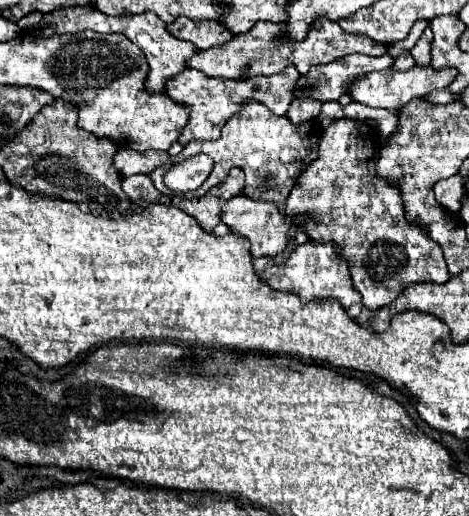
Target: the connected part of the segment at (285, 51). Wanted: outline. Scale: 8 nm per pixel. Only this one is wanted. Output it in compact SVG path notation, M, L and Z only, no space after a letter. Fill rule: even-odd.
M319 17L313 23L313 27L309 27L305 41L285 39L285 29L287 29L287 25L283 25L283 23L261 21L261 23L253 25L245 35L237 35L225 45L197 51L189 59L189 67L199 69L201 73L205 73L209 77L223 77L223 79L241 79L243 75L245 77L275 75L275 73L283 71L287 65L295 65L297 71L301 75L305 75L311 67L321 65L321 63L331 63L345 55L361 53L376 57L387 52L385 45L373 41L369 37L345 33L335 21L329 21L327 17Z

